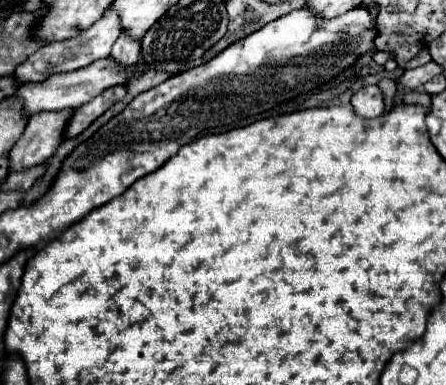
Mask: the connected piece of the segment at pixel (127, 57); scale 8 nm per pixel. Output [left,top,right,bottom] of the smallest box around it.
[111,33,141,67]

